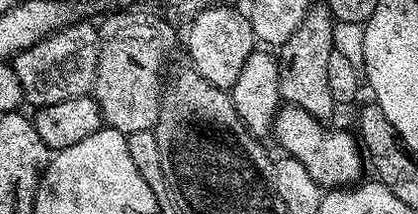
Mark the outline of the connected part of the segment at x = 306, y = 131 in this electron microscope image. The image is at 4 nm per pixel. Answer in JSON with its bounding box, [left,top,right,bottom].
[273,106,365,190]

